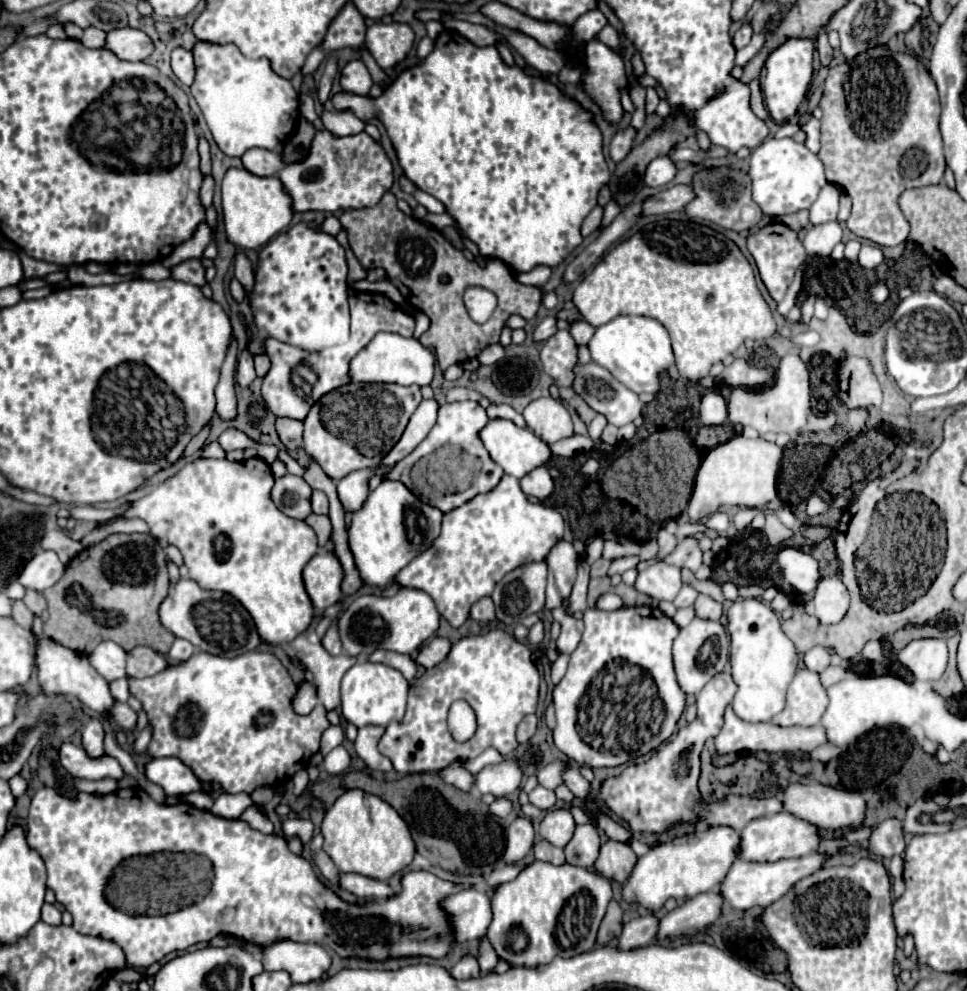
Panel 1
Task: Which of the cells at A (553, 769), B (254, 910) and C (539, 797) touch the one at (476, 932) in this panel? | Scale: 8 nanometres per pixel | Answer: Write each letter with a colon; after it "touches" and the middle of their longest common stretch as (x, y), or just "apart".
A: apart
B: touches (446, 912)
C: apart

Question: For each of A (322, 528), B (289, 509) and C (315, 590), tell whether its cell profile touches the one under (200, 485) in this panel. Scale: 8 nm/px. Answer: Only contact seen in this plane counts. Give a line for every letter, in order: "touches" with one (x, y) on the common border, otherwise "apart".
A: touches (313, 531)
B: touches (278, 508)
C: touches (305, 586)

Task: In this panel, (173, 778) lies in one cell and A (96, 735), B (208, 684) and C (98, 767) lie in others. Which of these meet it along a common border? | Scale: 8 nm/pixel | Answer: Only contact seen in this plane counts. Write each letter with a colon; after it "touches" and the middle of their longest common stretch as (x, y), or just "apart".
A: apart
B: touches (184, 764)
C: apart

